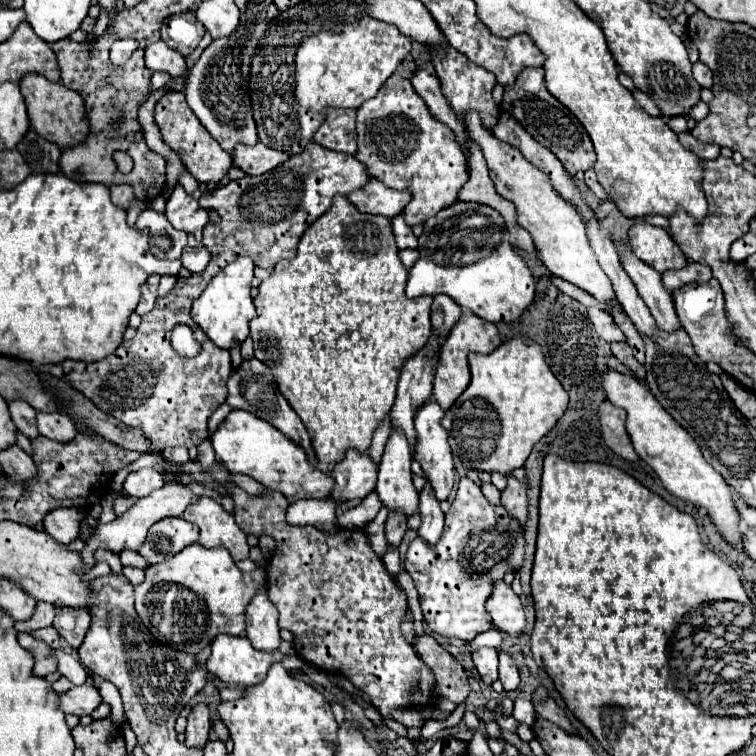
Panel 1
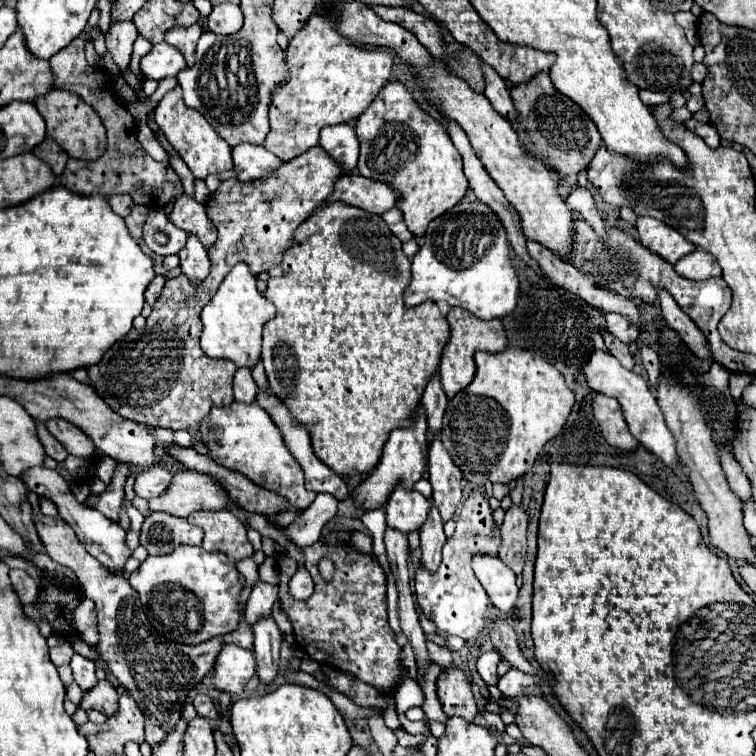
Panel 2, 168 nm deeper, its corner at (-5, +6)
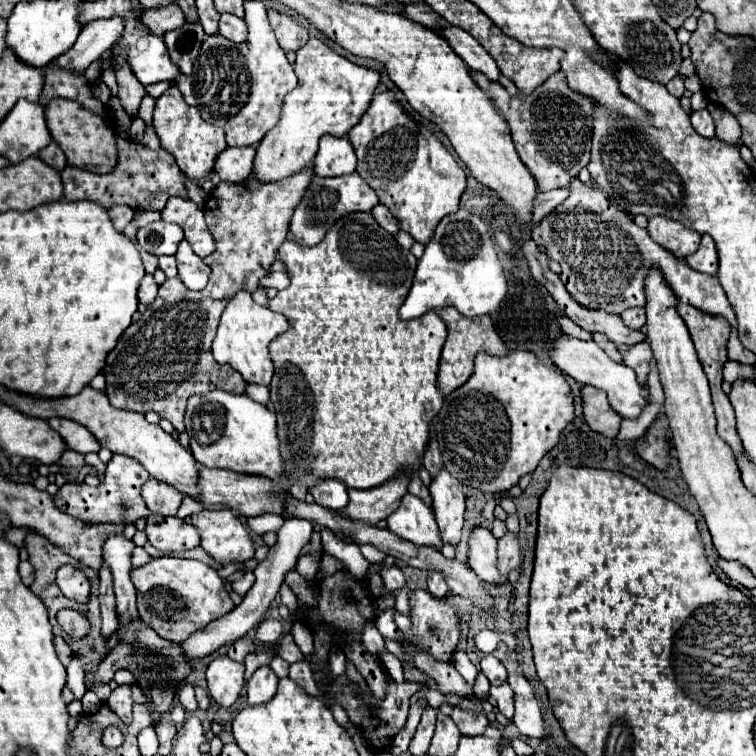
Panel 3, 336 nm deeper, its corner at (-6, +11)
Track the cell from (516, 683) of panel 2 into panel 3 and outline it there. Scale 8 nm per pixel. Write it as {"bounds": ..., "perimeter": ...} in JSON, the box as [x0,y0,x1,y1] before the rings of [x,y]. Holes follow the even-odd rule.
{"bounds":[490,683,514,719],"perimeter":[[[504,683],[500,687],[490,687],[490,697],[496,703],[498,711],[506,719],[512,719],[514,717],[514,693],[512,693],[512,689],[510,689],[508,683]]]}

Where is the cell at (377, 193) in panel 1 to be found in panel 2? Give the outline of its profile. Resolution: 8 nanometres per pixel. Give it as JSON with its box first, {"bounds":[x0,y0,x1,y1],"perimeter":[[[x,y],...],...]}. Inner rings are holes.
{"bounds":[325,174,397,214],"perimeter":[[[343,174],[325,204],[331,204],[335,200],[363,208],[371,214],[383,214],[395,206],[397,194],[385,182],[365,178],[361,174]]]}

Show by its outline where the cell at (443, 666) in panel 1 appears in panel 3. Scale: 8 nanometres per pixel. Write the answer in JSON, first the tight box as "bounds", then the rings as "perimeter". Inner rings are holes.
{"bounds":[452,709,488,737],"perimeter":[[[454,709],[452,711],[452,721],[458,725],[460,733],[468,735],[468,737],[476,737],[476,735],[484,733],[484,729],[488,727],[488,719],[482,713],[474,713],[474,711]]]}

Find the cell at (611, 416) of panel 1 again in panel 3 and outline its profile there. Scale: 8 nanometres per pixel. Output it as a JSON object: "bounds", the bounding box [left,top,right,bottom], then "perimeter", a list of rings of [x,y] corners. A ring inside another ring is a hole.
{"bounds":[580,385,622,439],"perimeter":[[[590,385],[582,387],[580,393],[582,393],[584,419],[590,425],[590,429],[596,433],[602,433],[604,437],[614,439],[618,435],[622,417],[610,407],[606,393]]]}

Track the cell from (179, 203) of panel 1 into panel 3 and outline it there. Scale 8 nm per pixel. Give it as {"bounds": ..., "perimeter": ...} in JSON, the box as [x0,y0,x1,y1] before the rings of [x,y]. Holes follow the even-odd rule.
{"bounds":[162,197,216,257],"perimeter":[[[172,197],[166,203],[166,207],[162,209],[162,221],[180,225],[184,231],[184,239],[192,245],[192,249],[198,257],[206,257],[216,249],[214,239],[212,239],[210,231],[206,229],[204,213],[194,201],[182,199],[182,197]]]}

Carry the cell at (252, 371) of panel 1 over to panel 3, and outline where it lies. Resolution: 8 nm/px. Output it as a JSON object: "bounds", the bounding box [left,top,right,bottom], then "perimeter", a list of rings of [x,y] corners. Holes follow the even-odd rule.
{"bounds":[312,479,348,511],"perimeter":[[[322,479],[318,481],[316,487],[312,487],[312,495],[318,505],[330,509],[330,511],[340,511],[348,505],[348,493],[346,485],[336,481],[336,479]]]}

